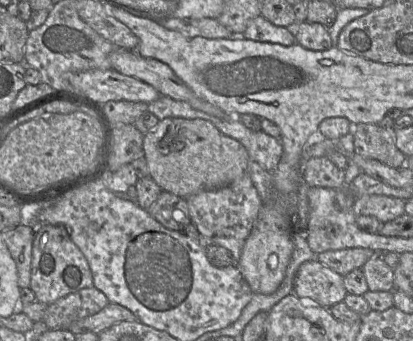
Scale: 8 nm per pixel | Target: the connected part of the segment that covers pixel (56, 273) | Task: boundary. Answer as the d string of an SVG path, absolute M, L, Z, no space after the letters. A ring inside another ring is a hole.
M39 224L32 246L30 289L36 300L49 305L68 294L93 286L93 274L87 258L73 242L63 225Z

